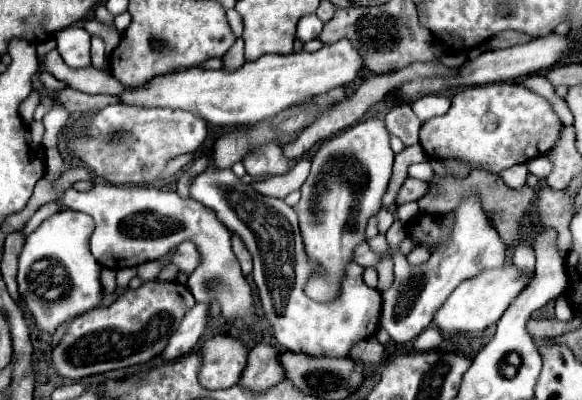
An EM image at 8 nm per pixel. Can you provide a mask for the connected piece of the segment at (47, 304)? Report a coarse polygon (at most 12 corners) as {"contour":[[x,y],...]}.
{"contour":[[43,221],[19,255],[19,295],[39,331],[95,309],[95,223]]}

